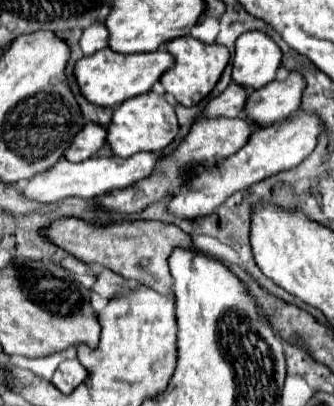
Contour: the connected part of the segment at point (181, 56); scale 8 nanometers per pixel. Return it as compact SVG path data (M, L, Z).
M191 35L173 39L165 47L175 57L175 67L171 67L169 71L165 71L165 75L161 75L161 85L165 87L165 91L169 95L175 97L177 103L181 103L185 107L193 107L193 105L201 103L215 89L217 81L221 79L221 73L225 71L225 67L229 63L229 49L223 45L217 45L217 43L205 45Z

